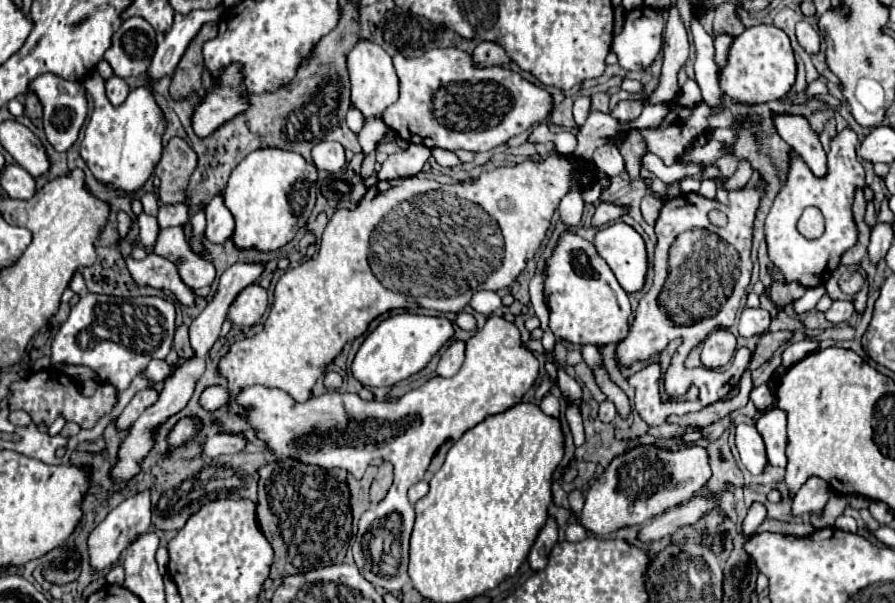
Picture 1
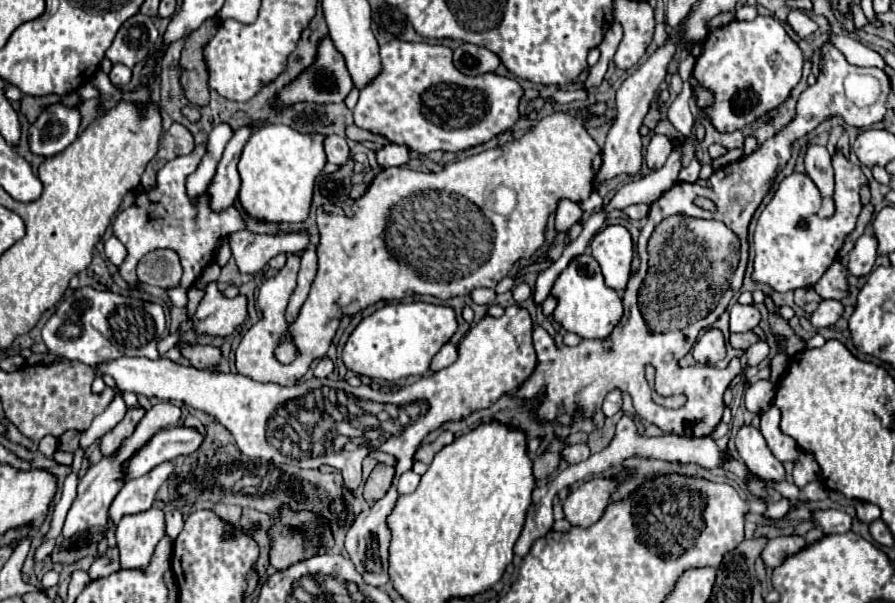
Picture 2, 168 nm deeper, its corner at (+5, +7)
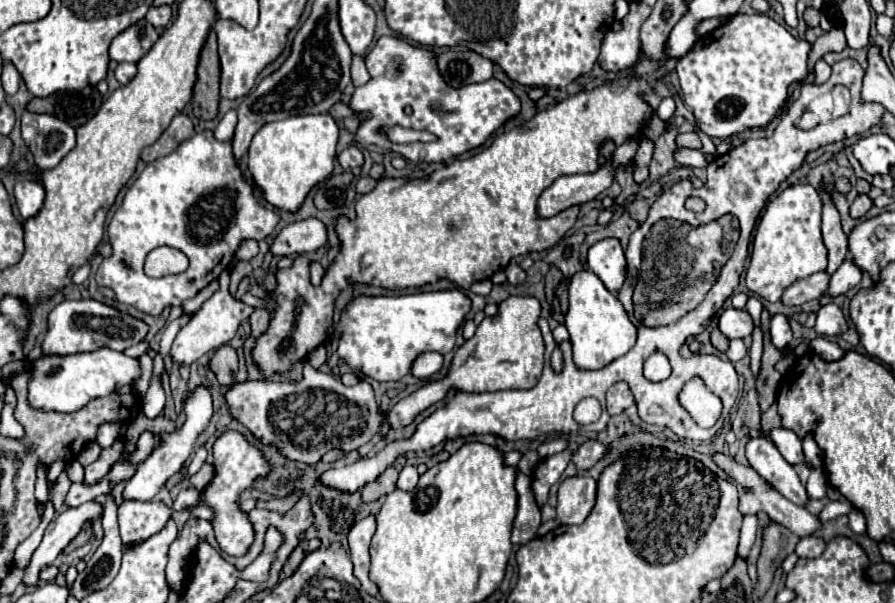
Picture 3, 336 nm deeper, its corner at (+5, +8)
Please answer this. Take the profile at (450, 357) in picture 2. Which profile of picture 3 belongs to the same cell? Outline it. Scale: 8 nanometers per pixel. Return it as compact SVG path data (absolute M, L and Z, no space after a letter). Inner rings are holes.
M423 353L413 363L413 375L427 379L427 377L439 373L441 367L443 367L443 357L439 353Z

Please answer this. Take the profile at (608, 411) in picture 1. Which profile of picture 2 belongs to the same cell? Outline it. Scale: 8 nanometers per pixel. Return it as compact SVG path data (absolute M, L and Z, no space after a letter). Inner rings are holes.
M611 390L607 396L605 396L605 402L603 402L603 412L605 416L613 416L621 410L621 404L623 404L623 398L621 398L621 390Z

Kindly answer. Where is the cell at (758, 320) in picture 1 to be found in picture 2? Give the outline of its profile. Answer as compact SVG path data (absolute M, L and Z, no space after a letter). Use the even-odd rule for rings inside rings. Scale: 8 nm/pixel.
M733 304L729 314L731 314L731 320L729 320L729 330L731 332L749 332L761 320L761 314L759 314L759 310L753 304L751 306Z

